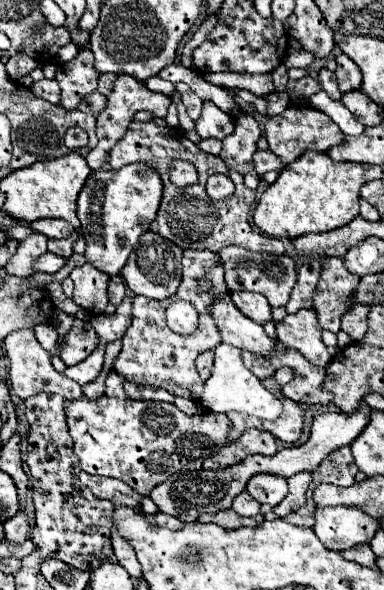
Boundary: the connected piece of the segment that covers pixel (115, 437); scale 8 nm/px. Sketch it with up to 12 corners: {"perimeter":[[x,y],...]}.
{"perimeter":[[118,372],[102,398],[66,400],[88,474],[138,494],[180,470],[276,454],[250,428],[226,444],[226,414],[140,402]]}

